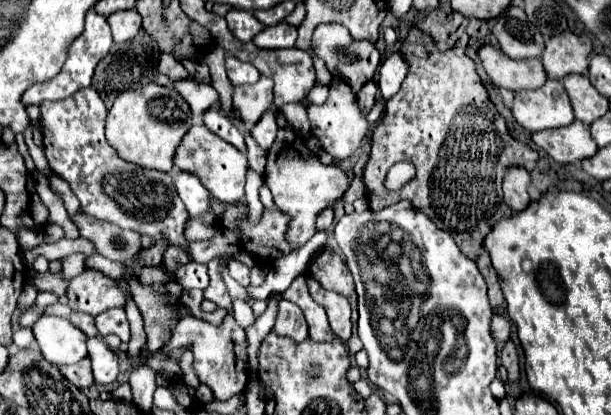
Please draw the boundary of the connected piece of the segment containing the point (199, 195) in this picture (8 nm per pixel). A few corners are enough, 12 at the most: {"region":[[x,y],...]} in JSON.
{"region":[[172,171],[190,215],[212,211],[210,193],[194,173]]}

